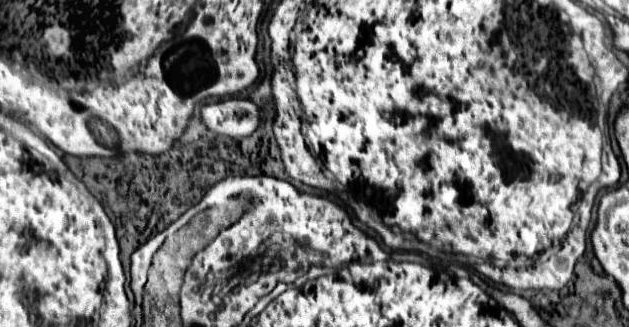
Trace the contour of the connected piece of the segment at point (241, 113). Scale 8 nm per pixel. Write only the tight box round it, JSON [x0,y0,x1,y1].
[200,97,260,137]

